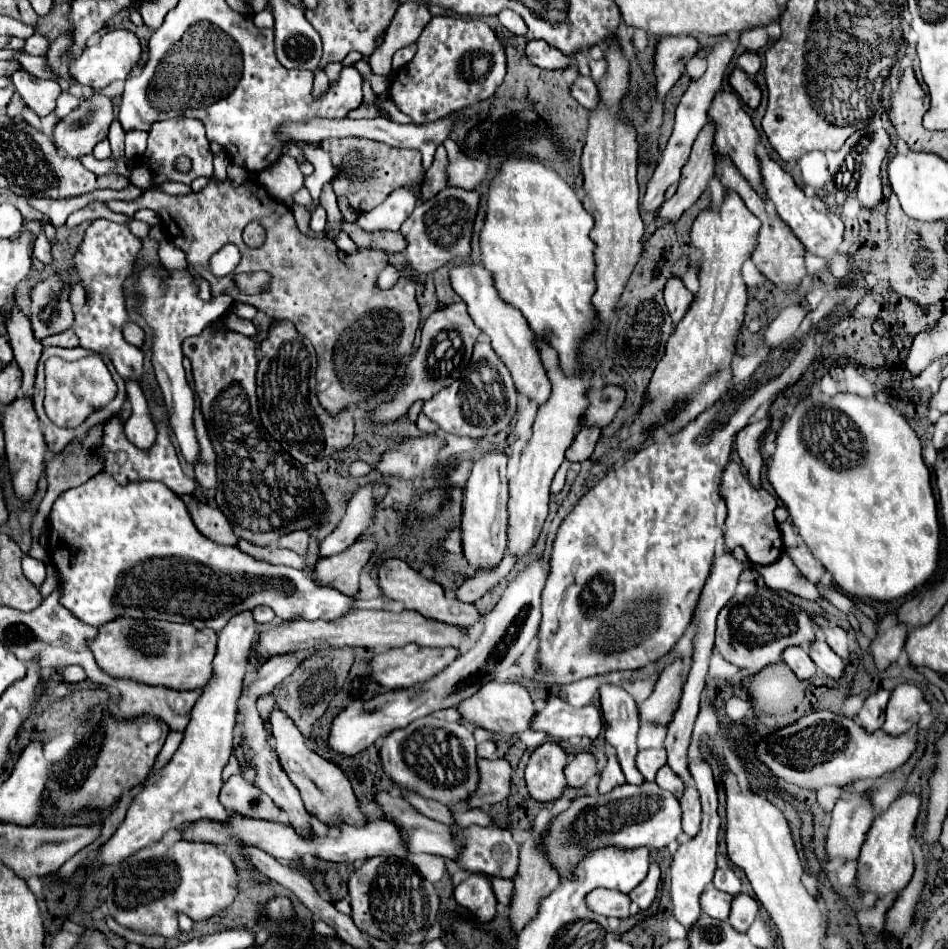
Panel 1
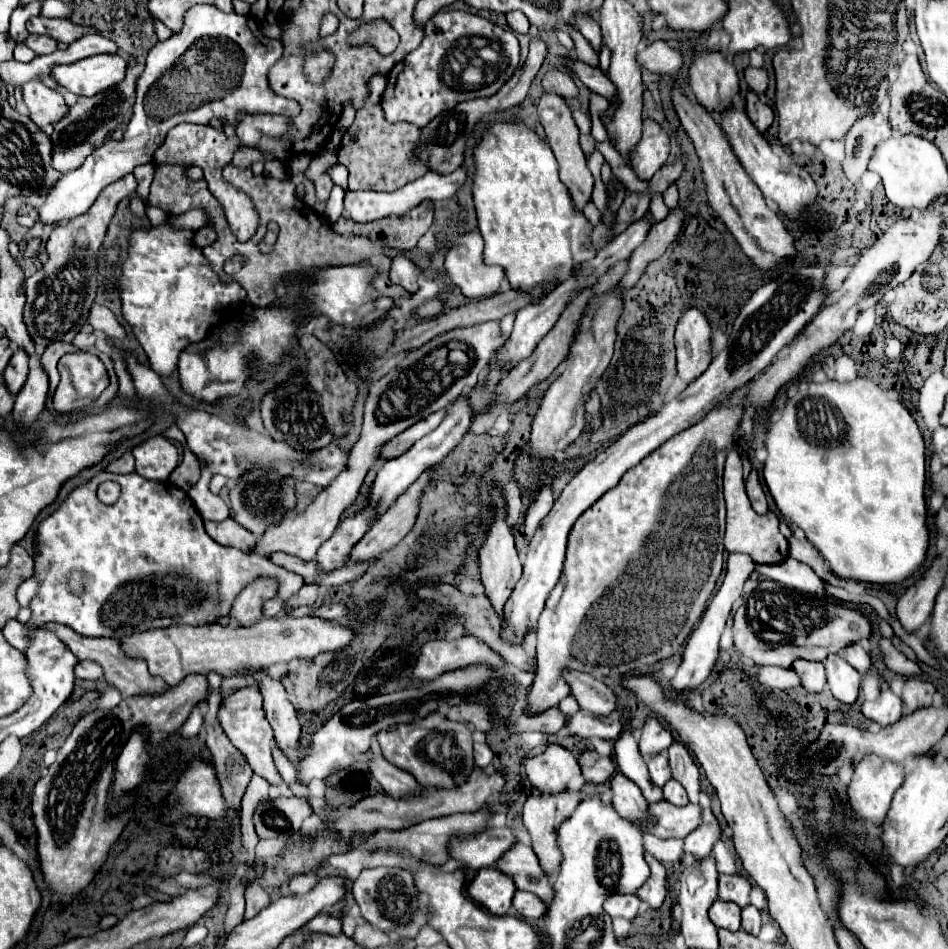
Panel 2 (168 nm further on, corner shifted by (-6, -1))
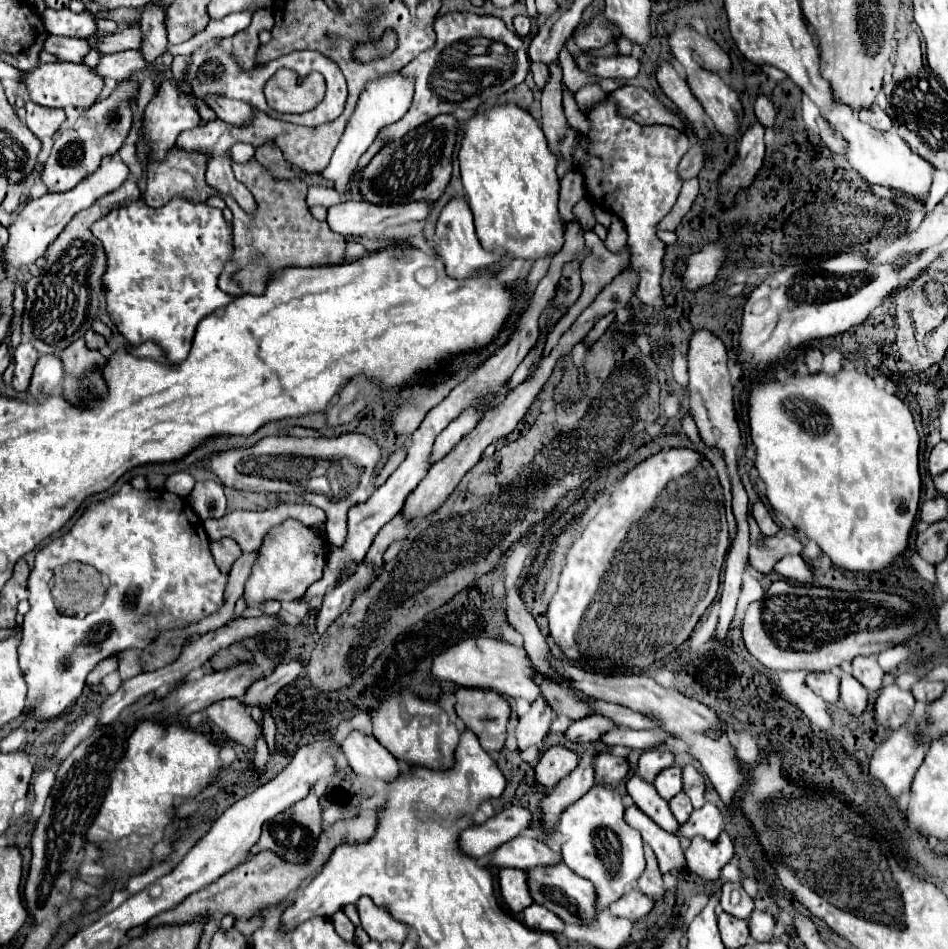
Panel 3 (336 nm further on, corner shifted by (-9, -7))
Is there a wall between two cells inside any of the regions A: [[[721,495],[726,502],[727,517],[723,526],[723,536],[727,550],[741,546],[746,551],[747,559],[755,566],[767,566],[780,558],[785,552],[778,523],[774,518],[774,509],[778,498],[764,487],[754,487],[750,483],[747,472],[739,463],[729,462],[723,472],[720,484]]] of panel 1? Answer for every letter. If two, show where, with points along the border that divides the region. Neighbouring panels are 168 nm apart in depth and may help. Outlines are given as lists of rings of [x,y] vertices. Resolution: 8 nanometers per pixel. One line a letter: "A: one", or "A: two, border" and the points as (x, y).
A: one

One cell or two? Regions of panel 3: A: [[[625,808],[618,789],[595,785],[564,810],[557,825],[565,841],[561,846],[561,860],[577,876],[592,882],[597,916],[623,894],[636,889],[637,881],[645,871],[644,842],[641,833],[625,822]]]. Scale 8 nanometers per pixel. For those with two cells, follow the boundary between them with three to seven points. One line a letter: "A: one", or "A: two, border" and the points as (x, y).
A: one

